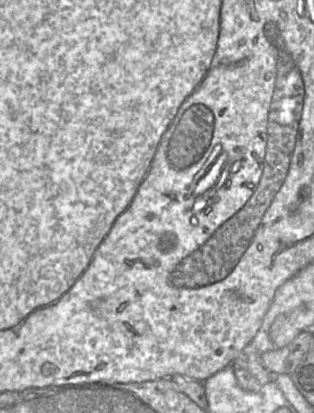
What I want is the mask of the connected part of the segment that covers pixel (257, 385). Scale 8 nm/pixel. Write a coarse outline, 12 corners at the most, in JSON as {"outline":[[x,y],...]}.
{"outline":[[253,344],[245,346],[231,366],[245,391],[274,381]]}

